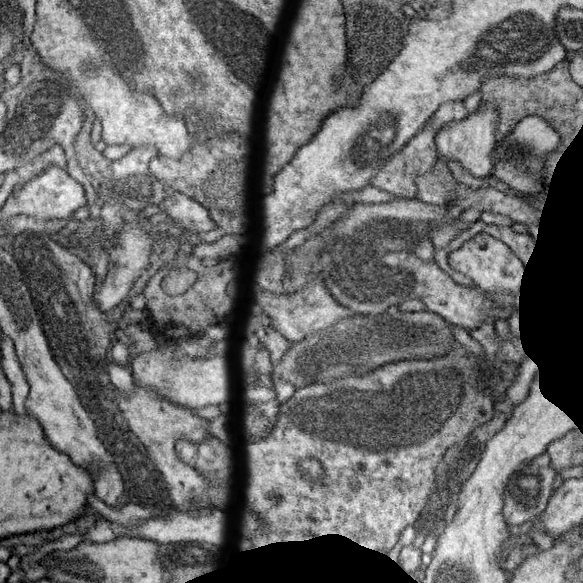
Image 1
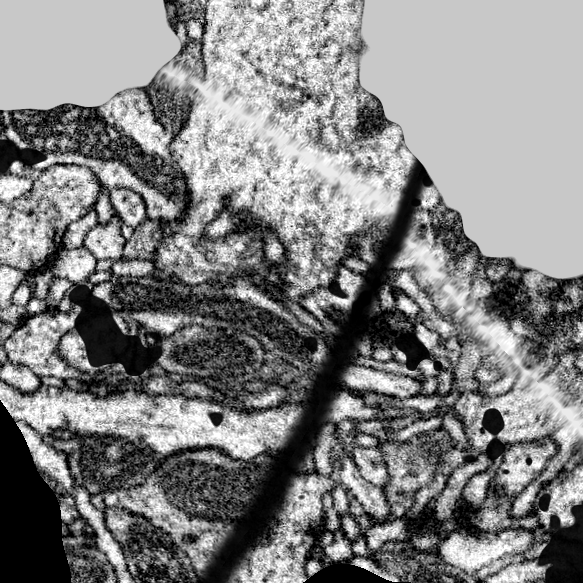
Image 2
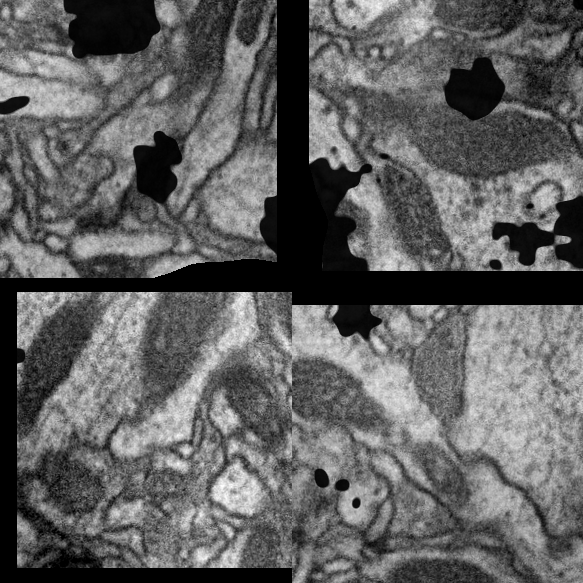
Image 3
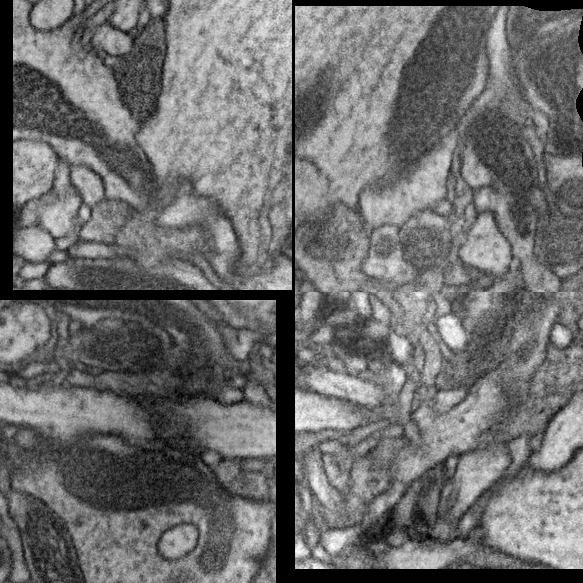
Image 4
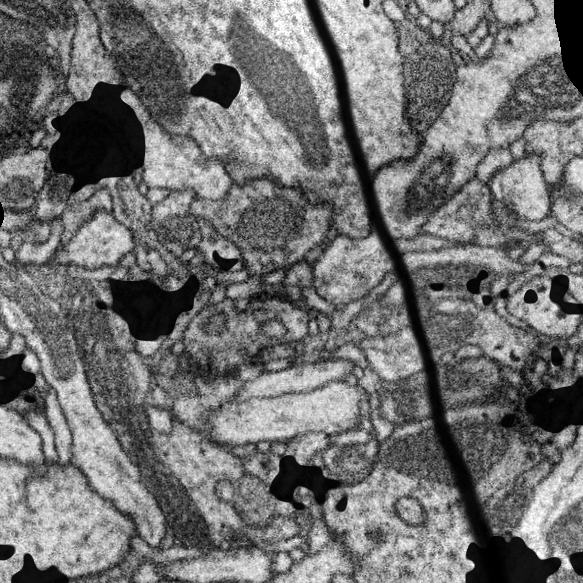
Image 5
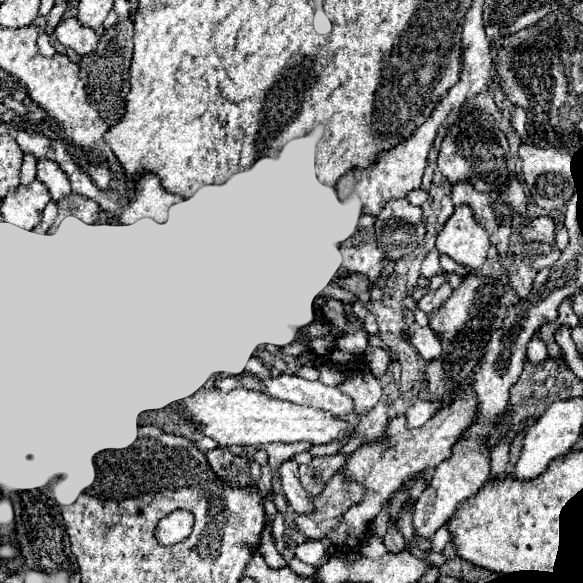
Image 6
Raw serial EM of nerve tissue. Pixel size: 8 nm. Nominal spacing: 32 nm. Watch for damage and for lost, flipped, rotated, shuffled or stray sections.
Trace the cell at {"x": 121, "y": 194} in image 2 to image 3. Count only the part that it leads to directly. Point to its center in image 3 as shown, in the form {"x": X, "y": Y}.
{"x": 383, "y": 465}

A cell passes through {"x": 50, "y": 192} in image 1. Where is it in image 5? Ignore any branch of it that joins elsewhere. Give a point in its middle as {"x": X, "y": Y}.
{"x": 102, "y": 242}

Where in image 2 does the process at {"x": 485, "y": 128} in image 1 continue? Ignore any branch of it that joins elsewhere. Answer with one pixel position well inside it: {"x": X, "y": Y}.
{"x": 104, "y": 241}

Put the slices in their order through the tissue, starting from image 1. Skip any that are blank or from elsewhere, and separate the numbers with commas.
1, 5, 3, 6, 4, 2

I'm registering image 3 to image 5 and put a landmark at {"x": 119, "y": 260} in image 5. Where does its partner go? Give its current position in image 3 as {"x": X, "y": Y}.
{"x": 222, "y": 511}

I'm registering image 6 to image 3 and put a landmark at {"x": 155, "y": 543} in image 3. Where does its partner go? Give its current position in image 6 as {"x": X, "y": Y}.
{"x": 379, "y": 290}

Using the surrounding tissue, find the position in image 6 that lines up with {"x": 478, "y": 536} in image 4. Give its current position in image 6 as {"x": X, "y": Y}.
{"x": 454, "y": 548}

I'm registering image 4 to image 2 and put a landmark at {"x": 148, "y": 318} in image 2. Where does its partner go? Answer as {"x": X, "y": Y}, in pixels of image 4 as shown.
{"x": 72, "y": 310}

